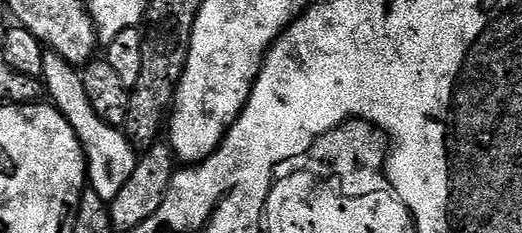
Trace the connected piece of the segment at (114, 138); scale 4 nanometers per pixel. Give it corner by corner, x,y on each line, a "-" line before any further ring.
46,51
40,79
53,107
60,110
67,122
71,122
71,130
75,130
79,138
85,155
88,187
106,202
113,200
115,194
123,190
127,178
131,178
131,170
135,170
137,165
138,153
121,128
111,127
107,122
103,122
103,118
99,118
99,114
95,114
95,109
87,98
87,90
83,90
81,73
74,65
67,63
59,54

